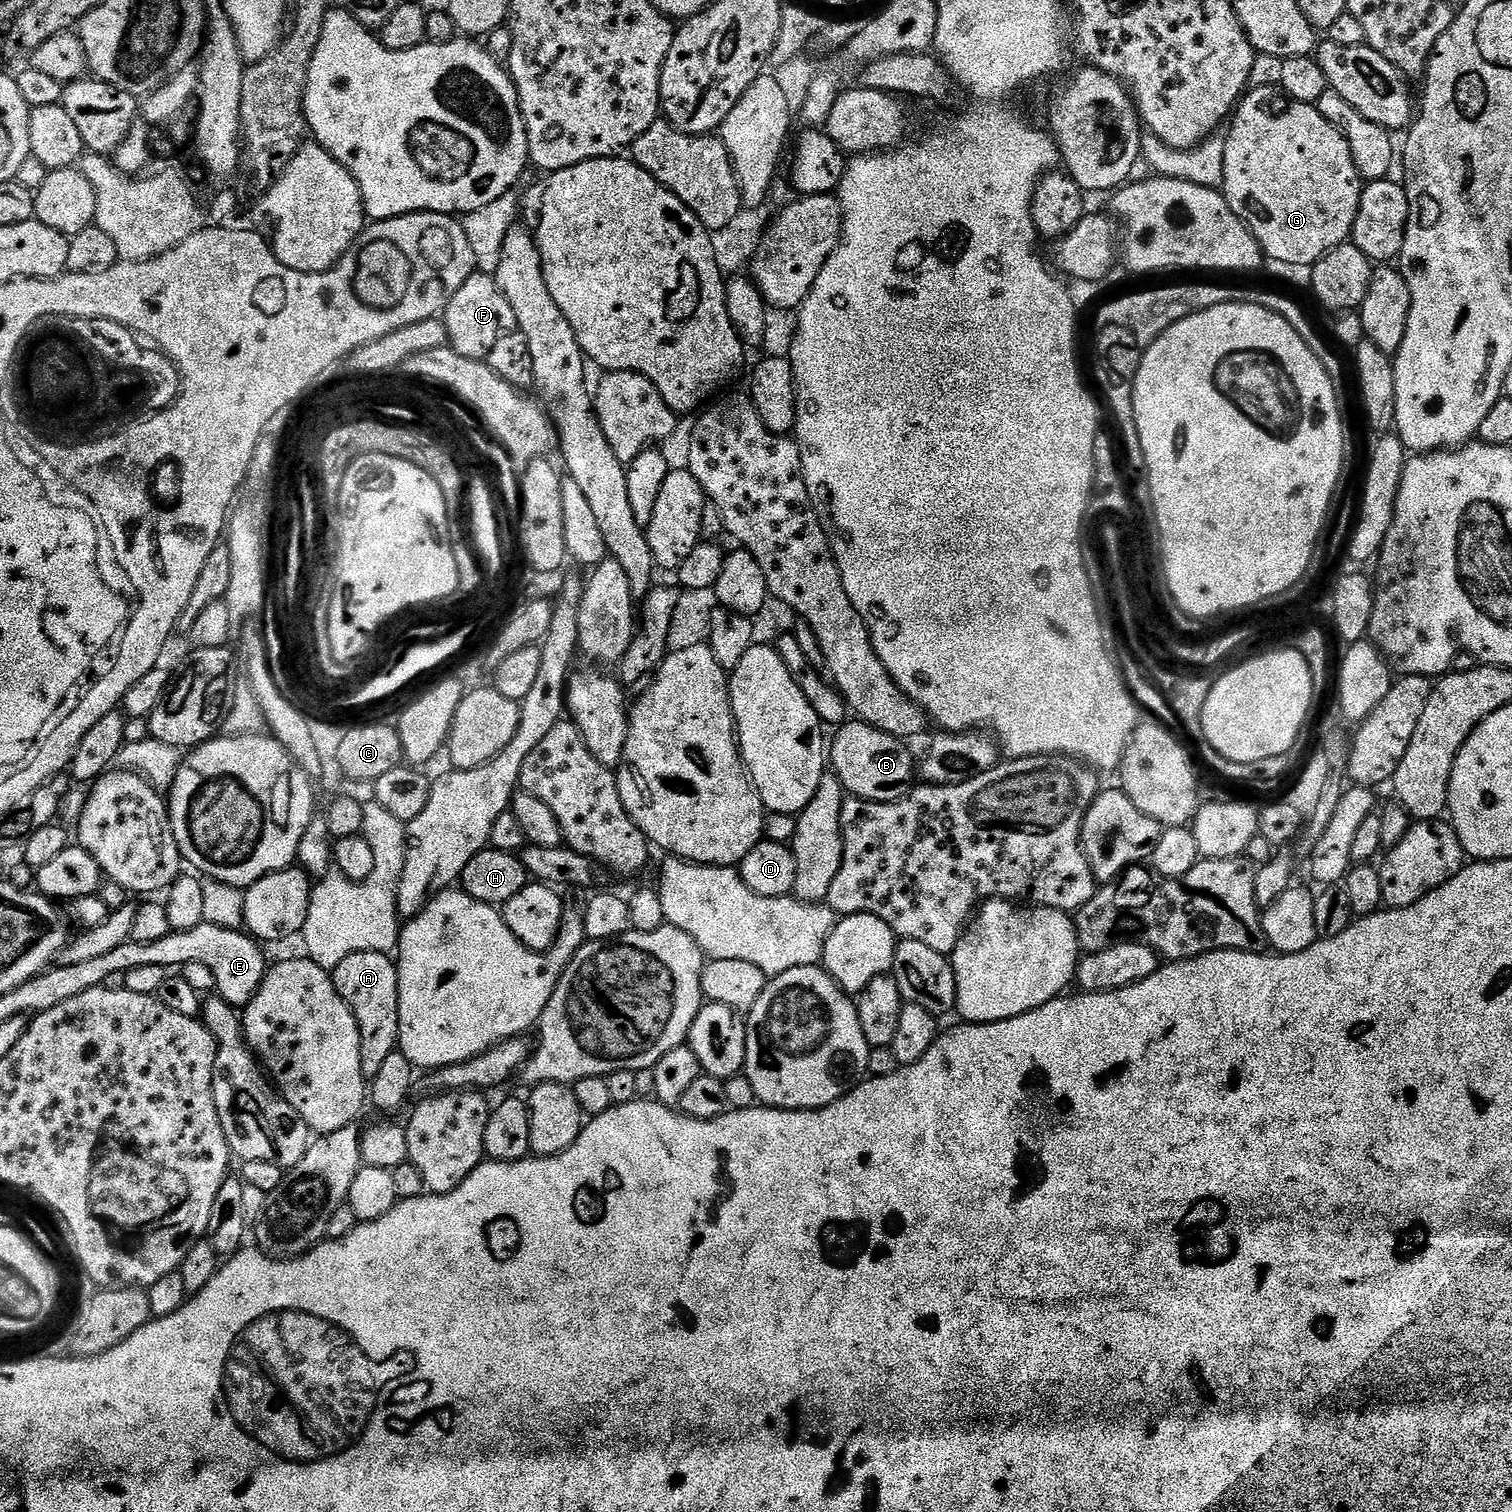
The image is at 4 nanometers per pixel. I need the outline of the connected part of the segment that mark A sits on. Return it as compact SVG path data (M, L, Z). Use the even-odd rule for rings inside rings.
M359 952L350 954L338 962L338 966L331 969L332 981L336 984L338 994L350 1006L354 1018L360 1027L360 1053L362 1054L362 1074L366 1078L378 1074L382 1062L390 1058L390 1054L397 1051L400 1035L398 1034L398 974L396 960L387 952Z

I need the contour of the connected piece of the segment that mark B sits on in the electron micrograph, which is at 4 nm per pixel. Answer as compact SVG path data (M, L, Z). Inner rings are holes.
M856 718L851 722L845 722L835 729L836 737L830 740L830 768L840 780L849 797L857 800L873 800L874 802L890 802L901 800L908 795L918 776L918 764L912 761L912 752L907 748L905 741L899 736L891 736L874 726L865 724L863 720Z

